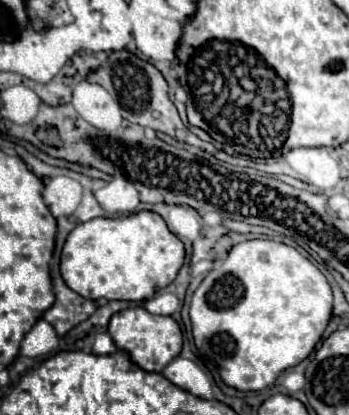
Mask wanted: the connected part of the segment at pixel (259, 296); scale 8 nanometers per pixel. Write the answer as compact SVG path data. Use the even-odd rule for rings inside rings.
M246 240L246 242L240 242L236 246L232 246L232 250L228 252L228 258L224 260L224 264L220 268L214 268L204 280L202 284L198 286L198 290L192 294L192 302L190 302L190 320L192 320L192 336L194 336L194 344L198 348L198 352L216 366L220 378L224 380L224 384L236 388L236 390L242 390L242 392L248 392L248 390L262 390L266 386L270 386L278 376L280 372L284 372L286 368L290 366L296 366L300 364L312 350L314 346L318 344L318 340L322 338L324 330L326 330L326 324L332 316L332 290L330 290L330 284L328 280L324 278L324 274L306 258L302 256L296 248L292 246L286 246L282 242L274 242L274 240Z

